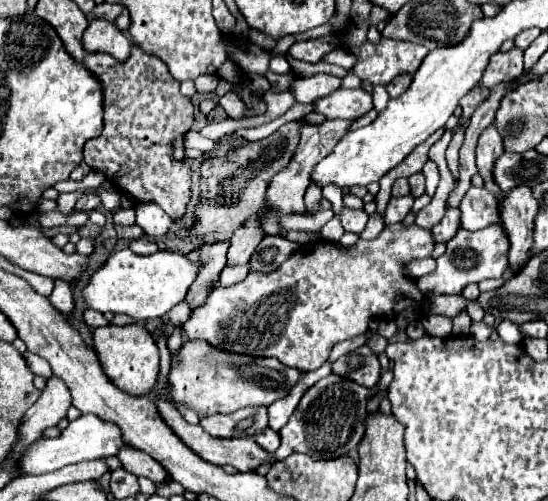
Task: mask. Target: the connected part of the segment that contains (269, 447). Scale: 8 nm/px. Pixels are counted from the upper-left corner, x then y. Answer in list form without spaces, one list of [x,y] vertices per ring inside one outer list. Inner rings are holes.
[[[264,428],[254,436],[254,442],[262,446],[266,452],[276,452],[276,448],[280,446],[280,434],[272,432],[270,428]]]

